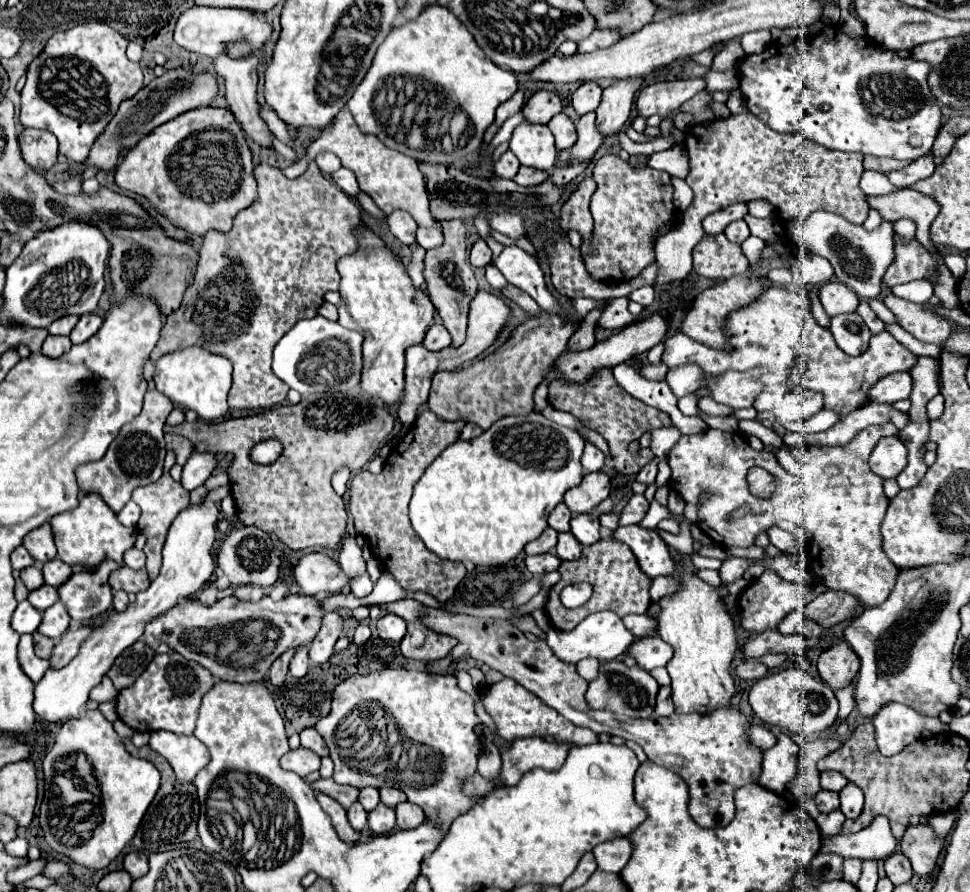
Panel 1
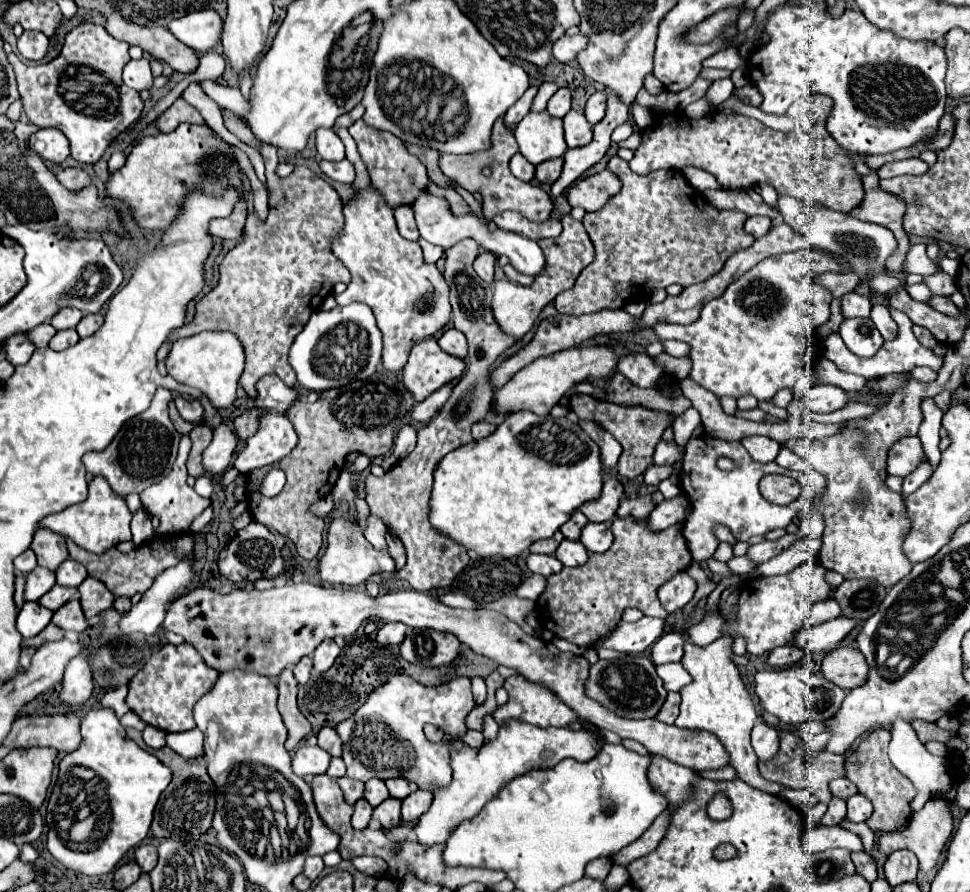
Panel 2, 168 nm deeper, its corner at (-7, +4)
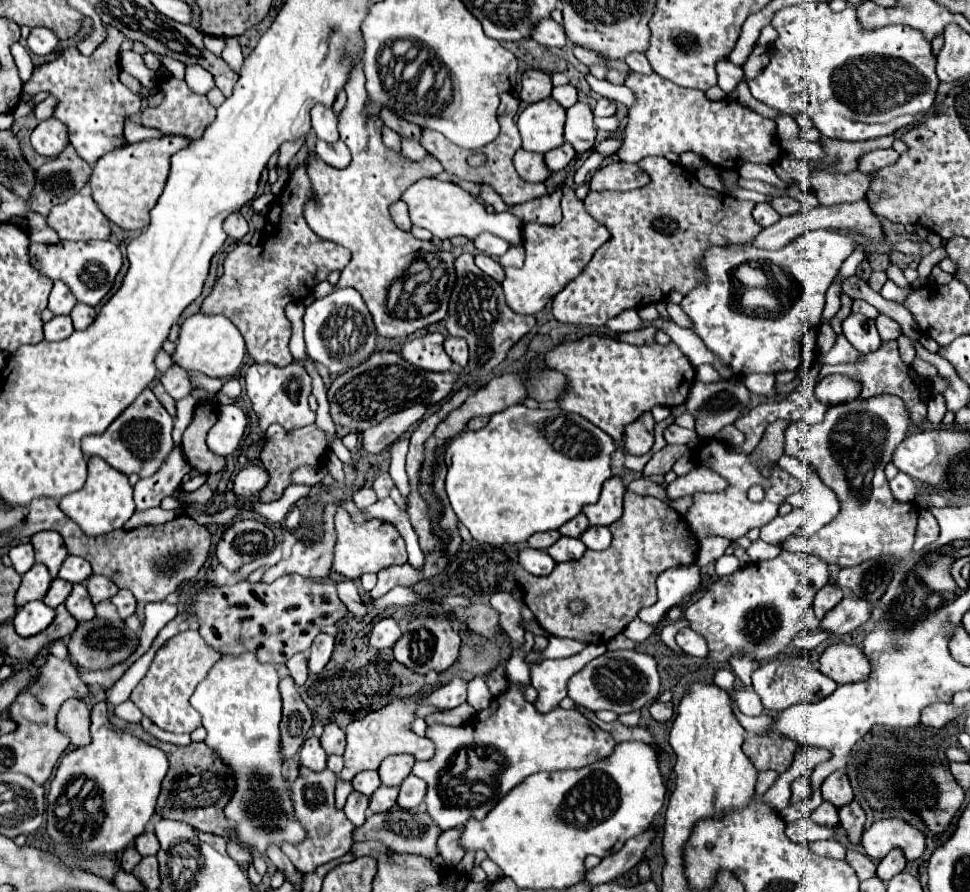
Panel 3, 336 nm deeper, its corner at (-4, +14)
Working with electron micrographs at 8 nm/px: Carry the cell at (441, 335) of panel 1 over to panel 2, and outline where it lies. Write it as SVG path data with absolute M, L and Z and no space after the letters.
M447 329L439 339L437 339L439 347L449 353L449 355L455 355L455 357L461 357L461 359L467 359L467 341L465 341L465 335L457 329Z

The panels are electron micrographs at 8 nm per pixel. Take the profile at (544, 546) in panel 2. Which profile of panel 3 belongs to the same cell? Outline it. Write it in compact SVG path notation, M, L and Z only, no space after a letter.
M558 531L538 533L538 535L532 535L532 537L528 539L528 545L534 547L534 549L548 549L548 547L554 545L558 539L560 539L560 533L558 533Z

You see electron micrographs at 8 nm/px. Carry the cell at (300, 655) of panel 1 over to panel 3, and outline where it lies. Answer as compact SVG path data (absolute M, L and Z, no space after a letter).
M298 653L294 655L288 663L286 663L288 671L290 671L290 677L294 679L296 685L304 685L306 679L308 679L308 657L306 653Z

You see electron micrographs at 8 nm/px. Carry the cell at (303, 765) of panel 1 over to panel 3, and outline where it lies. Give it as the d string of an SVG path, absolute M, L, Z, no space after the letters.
M318 737L305 739L304 745L300 747L300 763L312 771L322 771L326 769L326 759L328 755L324 753Z

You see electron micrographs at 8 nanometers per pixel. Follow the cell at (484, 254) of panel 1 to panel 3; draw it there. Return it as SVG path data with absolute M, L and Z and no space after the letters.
M480 253L480 255L476 255L476 265L478 265L486 275L490 275L492 279L504 281L504 269L502 269L502 265L500 265L498 261L494 261L492 257Z

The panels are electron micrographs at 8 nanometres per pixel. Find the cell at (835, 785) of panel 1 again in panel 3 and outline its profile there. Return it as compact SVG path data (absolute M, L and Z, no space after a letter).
M836 771L830 777L826 777L822 783L822 799L832 803L836 809L848 805L854 799L848 775L842 771Z

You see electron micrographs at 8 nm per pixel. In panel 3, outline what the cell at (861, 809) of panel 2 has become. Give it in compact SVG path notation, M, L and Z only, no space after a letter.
M852 801L852 803L844 805L844 809L840 809L838 815L840 815L840 825L848 833L848 841L852 845L860 845L862 843L860 839L862 839L862 831L864 831L864 821L866 821L866 815L864 815L862 807L856 801Z

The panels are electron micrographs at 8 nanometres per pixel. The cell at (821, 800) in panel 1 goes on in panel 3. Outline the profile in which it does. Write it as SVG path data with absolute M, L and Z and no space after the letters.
M826 801L810 813L810 819L818 825L824 825L824 827L838 827L838 809L832 809L832 805L828 805Z

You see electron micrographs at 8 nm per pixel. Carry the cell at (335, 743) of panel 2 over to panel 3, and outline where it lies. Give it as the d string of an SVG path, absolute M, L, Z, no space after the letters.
M328 723L320 737L320 745L328 755L342 755L346 747L346 733L336 723Z

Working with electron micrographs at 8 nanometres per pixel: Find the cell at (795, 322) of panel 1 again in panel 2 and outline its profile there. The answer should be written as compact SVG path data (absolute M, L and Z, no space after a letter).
M665 341L663 347L673 357L689 357L689 353L691 353L691 347L683 341Z

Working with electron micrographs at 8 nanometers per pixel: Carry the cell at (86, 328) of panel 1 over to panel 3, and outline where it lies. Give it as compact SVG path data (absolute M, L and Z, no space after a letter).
M78 303L78 305L72 309L70 317L72 317L72 321L74 321L74 329L86 329L86 327L94 321L96 311L94 311L94 307L90 307L90 305Z

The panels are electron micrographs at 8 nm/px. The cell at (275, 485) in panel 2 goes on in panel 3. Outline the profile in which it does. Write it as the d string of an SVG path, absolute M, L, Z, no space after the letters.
M248 465L244 467L236 479L234 479L234 493L240 497L240 499L246 499L246 501L252 501L258 497L258 493L268 485L268 471L258 467L258 465Z

